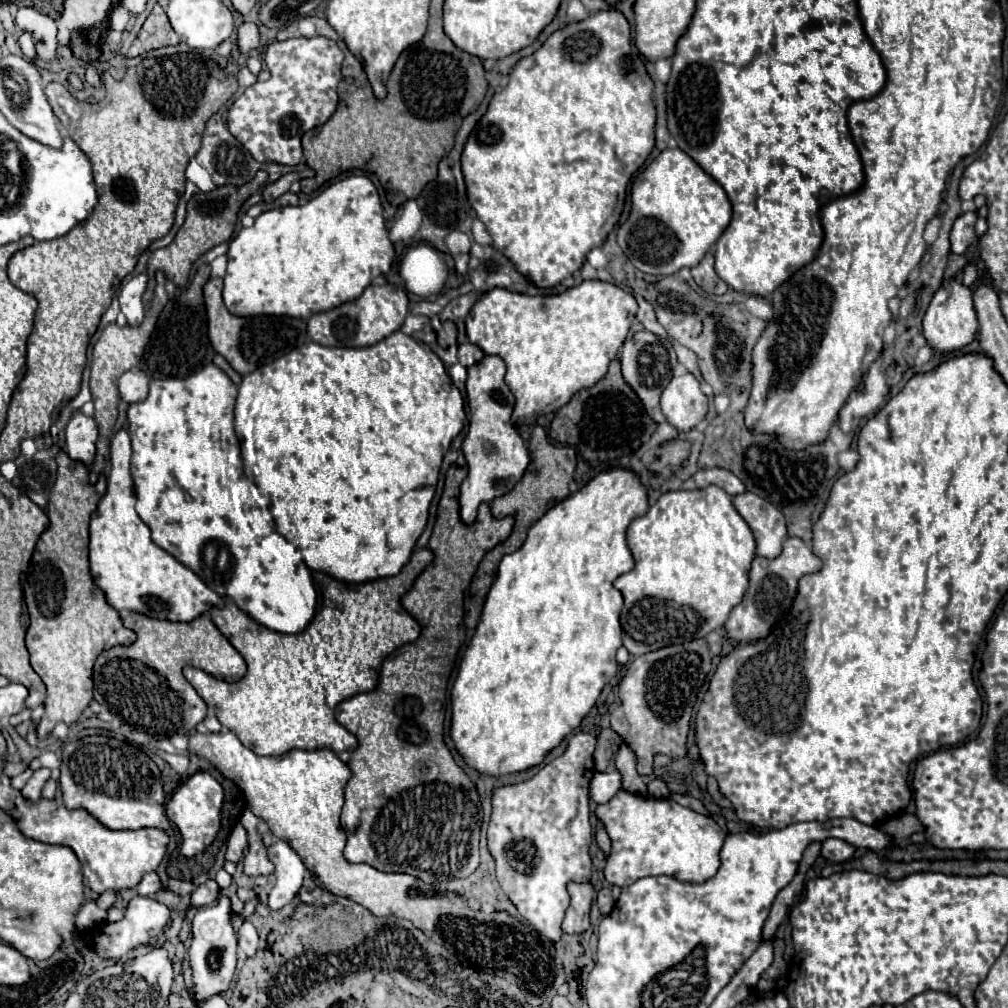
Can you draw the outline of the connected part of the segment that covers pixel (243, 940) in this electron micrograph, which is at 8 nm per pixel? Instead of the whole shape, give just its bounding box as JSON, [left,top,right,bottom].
[237,920,257,956]

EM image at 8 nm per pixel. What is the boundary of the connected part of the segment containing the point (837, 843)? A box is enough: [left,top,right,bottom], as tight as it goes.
[823,838,855,862]

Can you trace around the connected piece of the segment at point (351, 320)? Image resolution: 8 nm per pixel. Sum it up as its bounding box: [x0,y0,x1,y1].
[307,284,407,346]

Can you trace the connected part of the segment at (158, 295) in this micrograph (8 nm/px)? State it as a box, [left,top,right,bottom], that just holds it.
[89,280,167,482]

